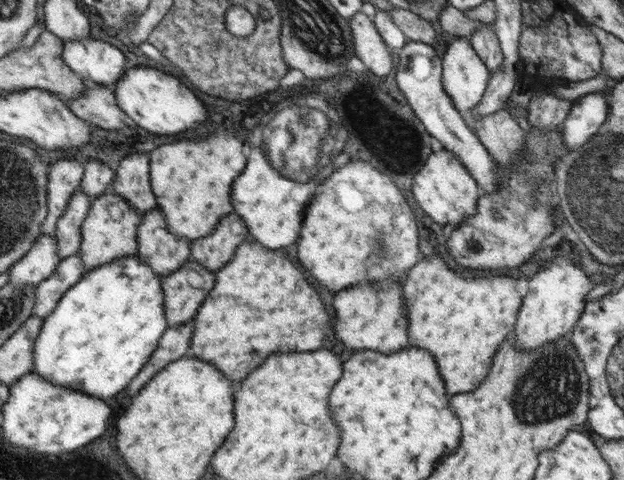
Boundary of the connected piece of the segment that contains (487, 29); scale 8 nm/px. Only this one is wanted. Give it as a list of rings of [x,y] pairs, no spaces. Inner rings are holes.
[[[483,23],[483,26],[479,30],[475,30],[475,34],[469,37],[469,40],[475,47],[480,59],[487,64],[488,70],[490,72],[499,72],[504,56],[500,42],[491,26],[493,25]]]

